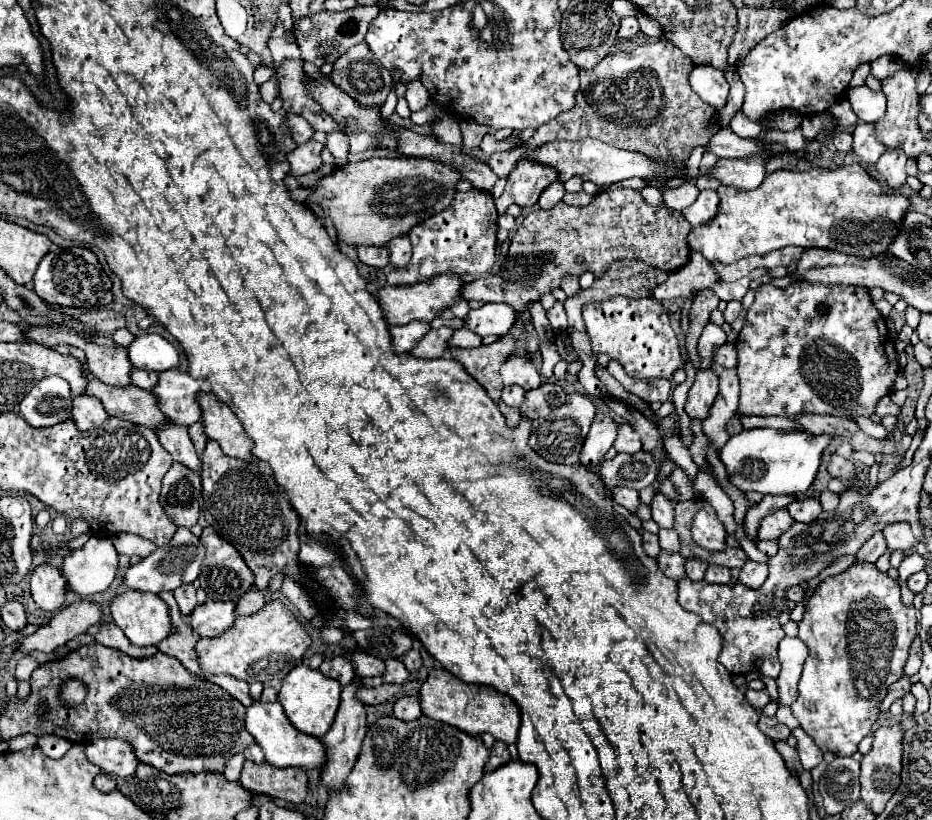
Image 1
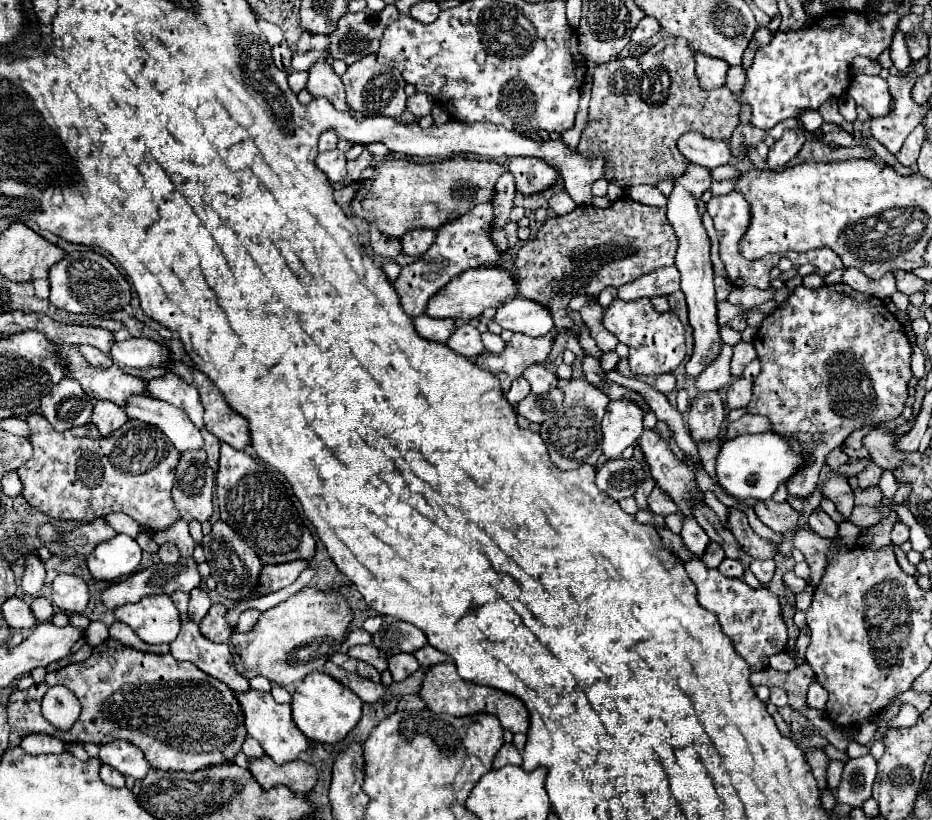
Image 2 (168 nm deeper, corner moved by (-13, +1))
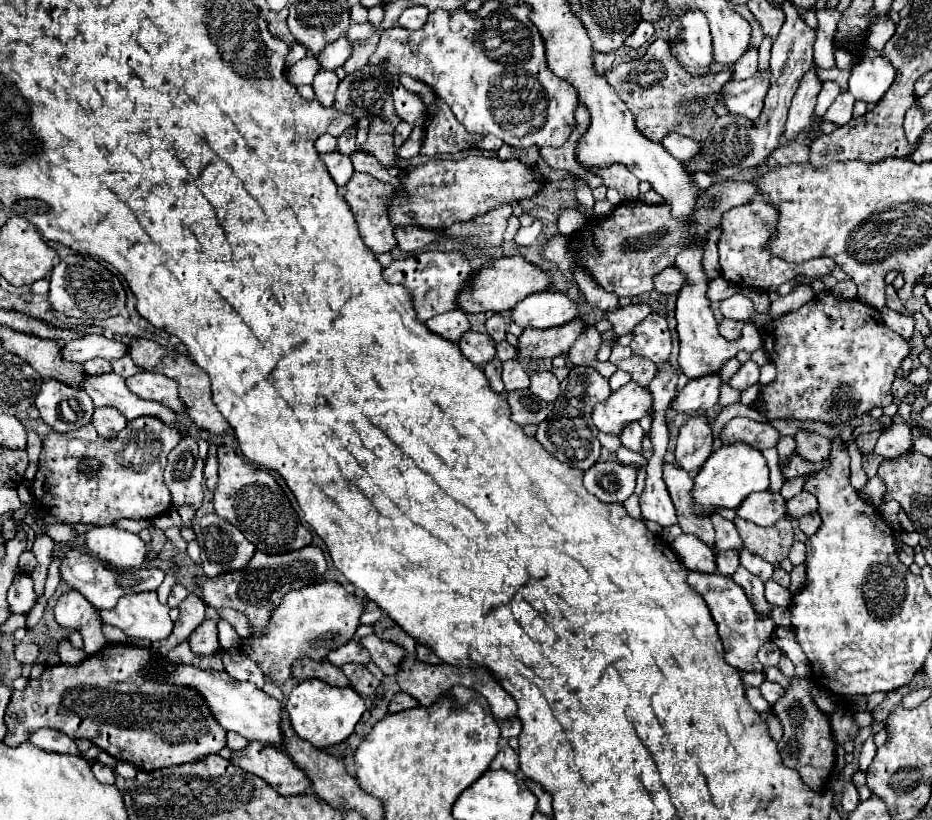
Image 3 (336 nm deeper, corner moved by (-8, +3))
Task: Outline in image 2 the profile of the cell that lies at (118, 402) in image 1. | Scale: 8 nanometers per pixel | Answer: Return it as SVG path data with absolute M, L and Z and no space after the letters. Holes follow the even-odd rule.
M56 346L64 360L70 366L72 378L80 382L84 392L94 400L112 400L120 408L126 408L130 396L148 396L148 386L144 380L136 380L134 376L126 376L118 366L108 370L90 366L76 346Z

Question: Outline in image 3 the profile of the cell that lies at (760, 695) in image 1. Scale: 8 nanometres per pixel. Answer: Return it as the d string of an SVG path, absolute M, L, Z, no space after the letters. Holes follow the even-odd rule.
M765 680L765 682L759 686L759 690L761 690L763 698L765 698L771 706L785 694L785 688L783 688L781 684L777 684L777 682L769 682L769 680Z

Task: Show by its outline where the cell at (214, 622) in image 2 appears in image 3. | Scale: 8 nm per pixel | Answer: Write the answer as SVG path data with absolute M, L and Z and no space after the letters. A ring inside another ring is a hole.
M205 620L189 638L189 646L195 654L215 654L221 650L217 640L217 624L213 620Z

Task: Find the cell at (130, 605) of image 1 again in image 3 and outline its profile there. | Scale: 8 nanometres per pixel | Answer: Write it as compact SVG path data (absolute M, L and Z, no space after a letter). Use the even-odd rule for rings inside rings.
M157 592L127 594L119 598L117 606L99 612L103 624L121 628L127 636L147 638L151 642L169 638L173 622L169 618L169 606L157 600Z

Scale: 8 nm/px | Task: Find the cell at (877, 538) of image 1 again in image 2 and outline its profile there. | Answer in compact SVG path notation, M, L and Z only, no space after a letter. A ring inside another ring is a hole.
M896 522L890 536L892 536L890 546L900 546L900 544L904 544L904 542L908 540L908 526L904 526L902 522Z

